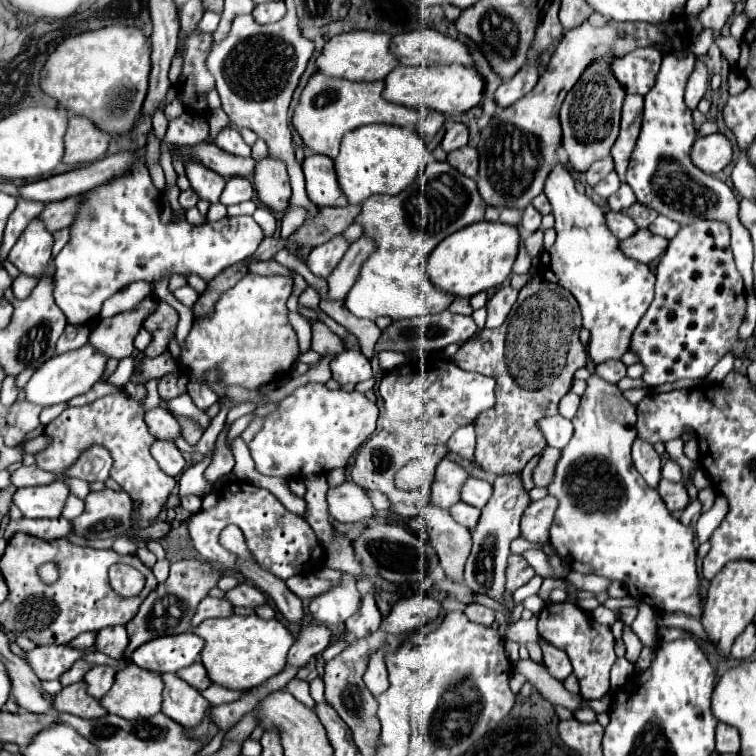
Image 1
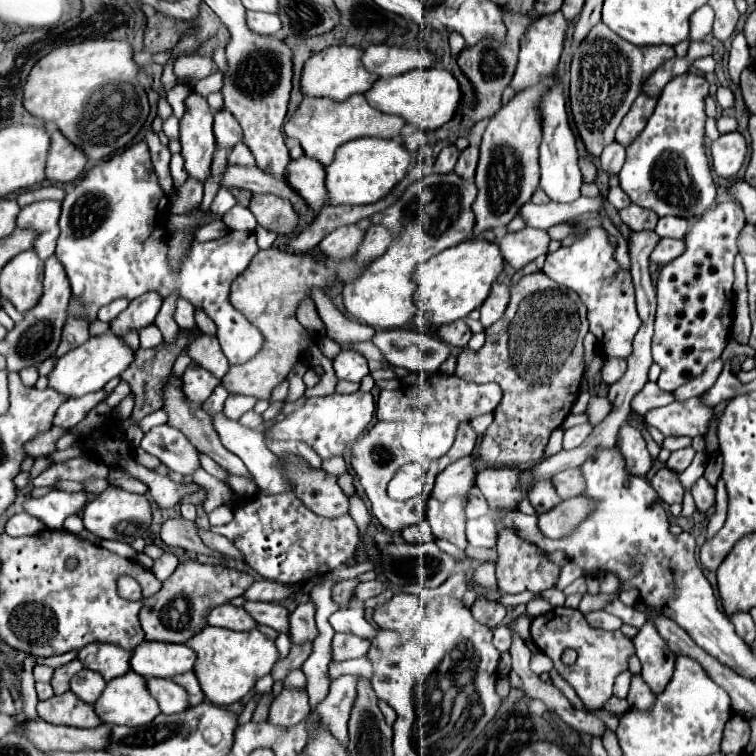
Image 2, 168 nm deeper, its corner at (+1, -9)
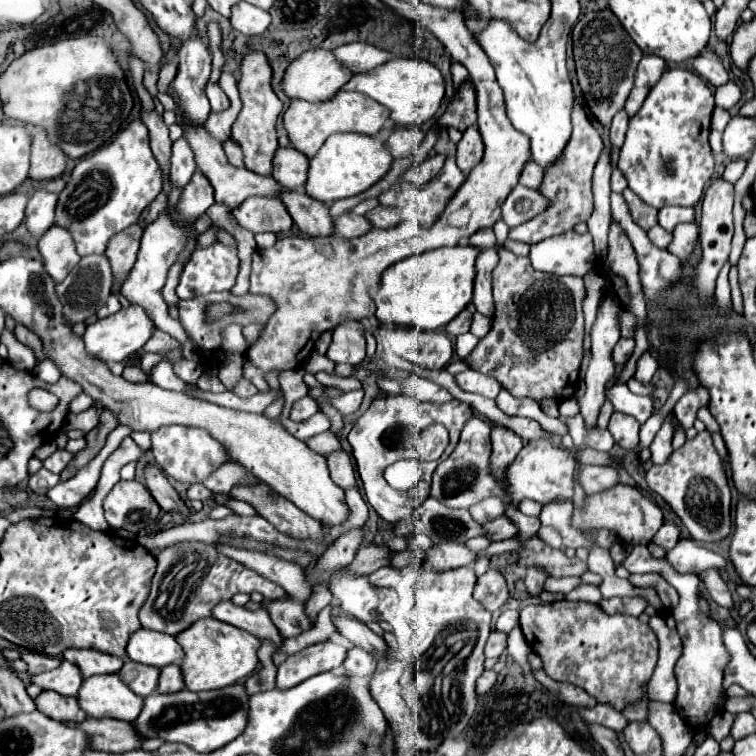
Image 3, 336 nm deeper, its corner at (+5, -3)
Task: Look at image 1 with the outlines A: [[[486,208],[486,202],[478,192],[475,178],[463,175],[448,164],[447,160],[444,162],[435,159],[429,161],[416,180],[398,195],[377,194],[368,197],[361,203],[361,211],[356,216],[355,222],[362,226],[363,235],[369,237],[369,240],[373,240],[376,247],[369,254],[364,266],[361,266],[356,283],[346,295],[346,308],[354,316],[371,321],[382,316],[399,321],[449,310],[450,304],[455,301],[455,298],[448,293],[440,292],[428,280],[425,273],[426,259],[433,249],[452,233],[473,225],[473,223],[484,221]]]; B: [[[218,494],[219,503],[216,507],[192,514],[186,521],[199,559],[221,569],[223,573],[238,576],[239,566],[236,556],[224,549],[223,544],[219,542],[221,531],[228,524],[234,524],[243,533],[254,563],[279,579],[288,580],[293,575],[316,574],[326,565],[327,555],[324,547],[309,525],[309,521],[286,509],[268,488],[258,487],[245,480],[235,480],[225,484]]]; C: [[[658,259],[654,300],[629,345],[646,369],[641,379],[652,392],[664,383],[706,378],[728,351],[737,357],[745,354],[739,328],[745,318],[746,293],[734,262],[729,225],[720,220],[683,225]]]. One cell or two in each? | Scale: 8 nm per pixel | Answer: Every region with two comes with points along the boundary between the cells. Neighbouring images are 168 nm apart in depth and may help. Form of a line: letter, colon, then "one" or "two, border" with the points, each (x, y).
A: one
B: one
C: one

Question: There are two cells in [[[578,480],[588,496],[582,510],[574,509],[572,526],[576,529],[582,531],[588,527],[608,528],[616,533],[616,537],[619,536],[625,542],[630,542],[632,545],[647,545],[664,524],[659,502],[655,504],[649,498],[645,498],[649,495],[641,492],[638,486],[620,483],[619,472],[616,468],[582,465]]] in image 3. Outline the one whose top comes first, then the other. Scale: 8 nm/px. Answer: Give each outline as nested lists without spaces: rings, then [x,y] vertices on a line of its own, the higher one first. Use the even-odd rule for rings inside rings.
[[[582,465],[578,480],[580,480],[587,495],[605,492],[620,483],[619,472],[616,468],[597,465]]]
[[[622,483],[616,484],[605,492],[588,495],[585,507],[582,510],[574,509],[572,526],[580,531],[588,527],[608,528],[625,542],[630,542],[632,545],[647,545],[664,524],[664,517],[659,502],[655,504],[649,498],[645,498],[646,496],[649,495],[641,492],[638,486]]]

